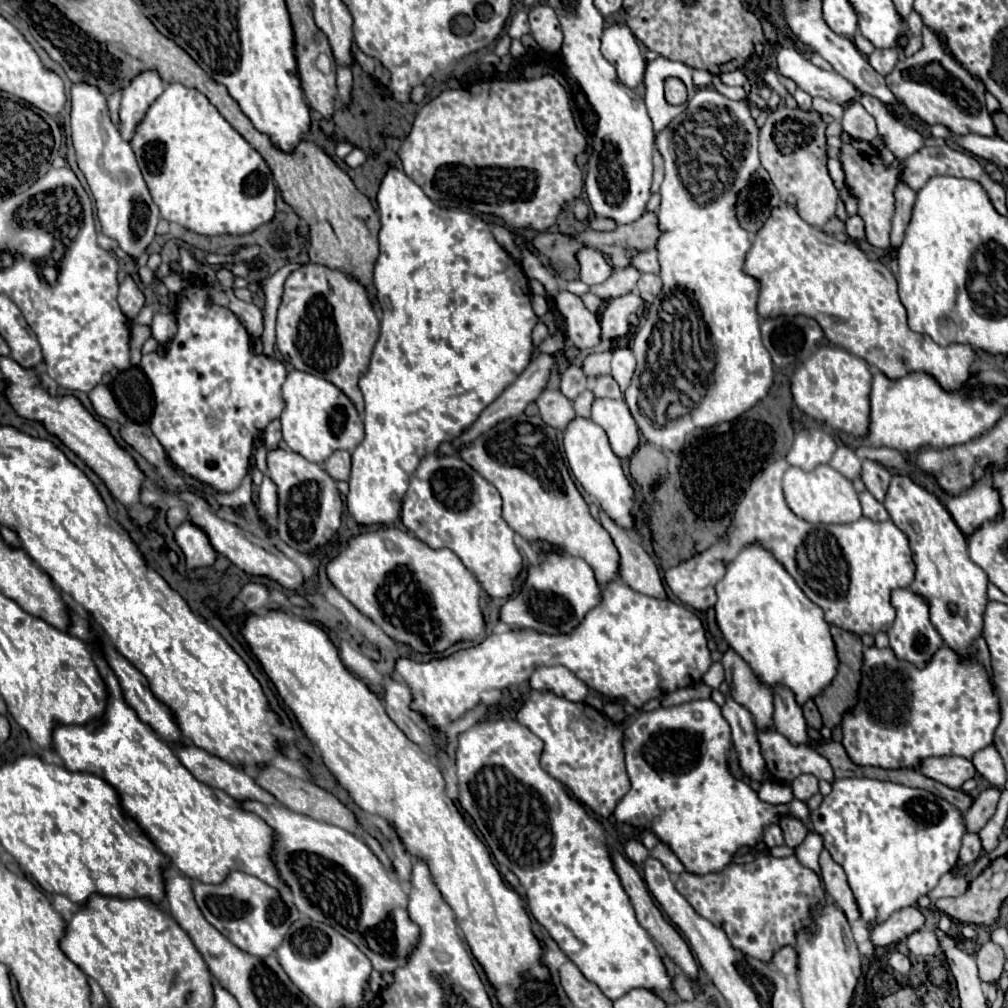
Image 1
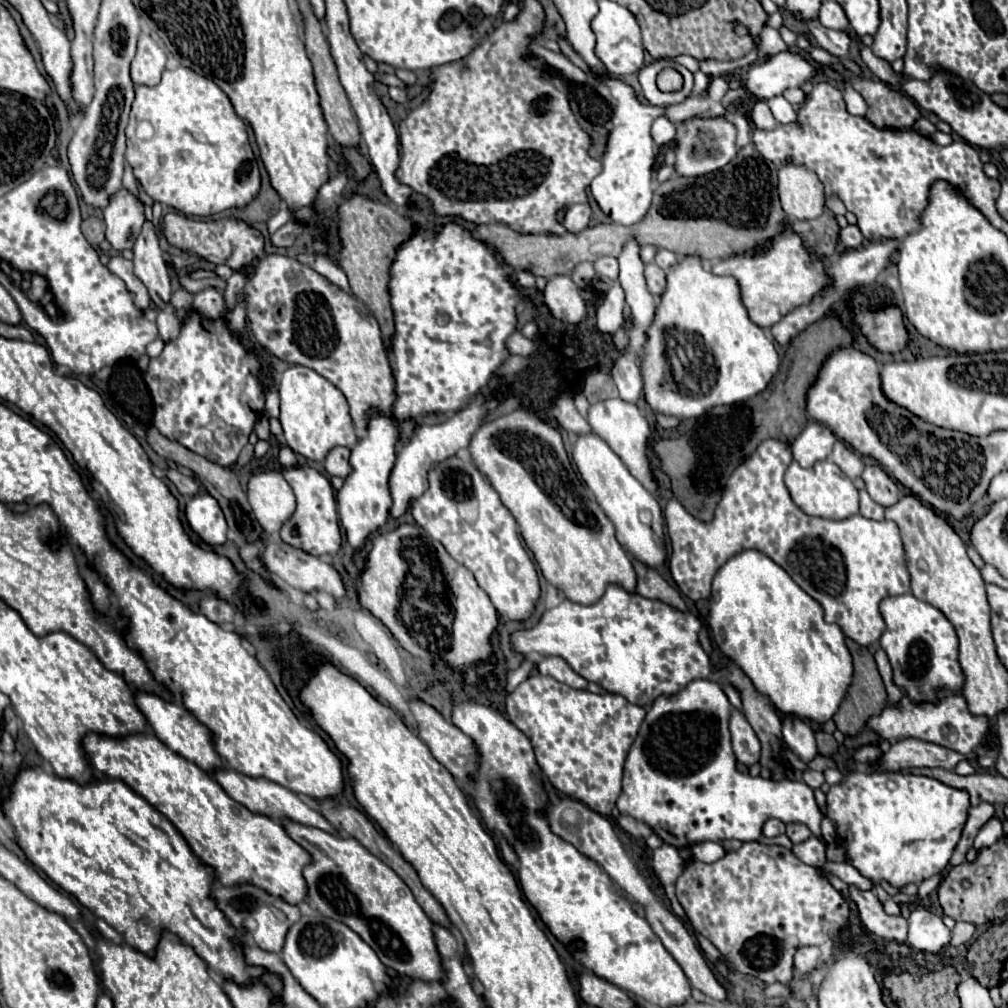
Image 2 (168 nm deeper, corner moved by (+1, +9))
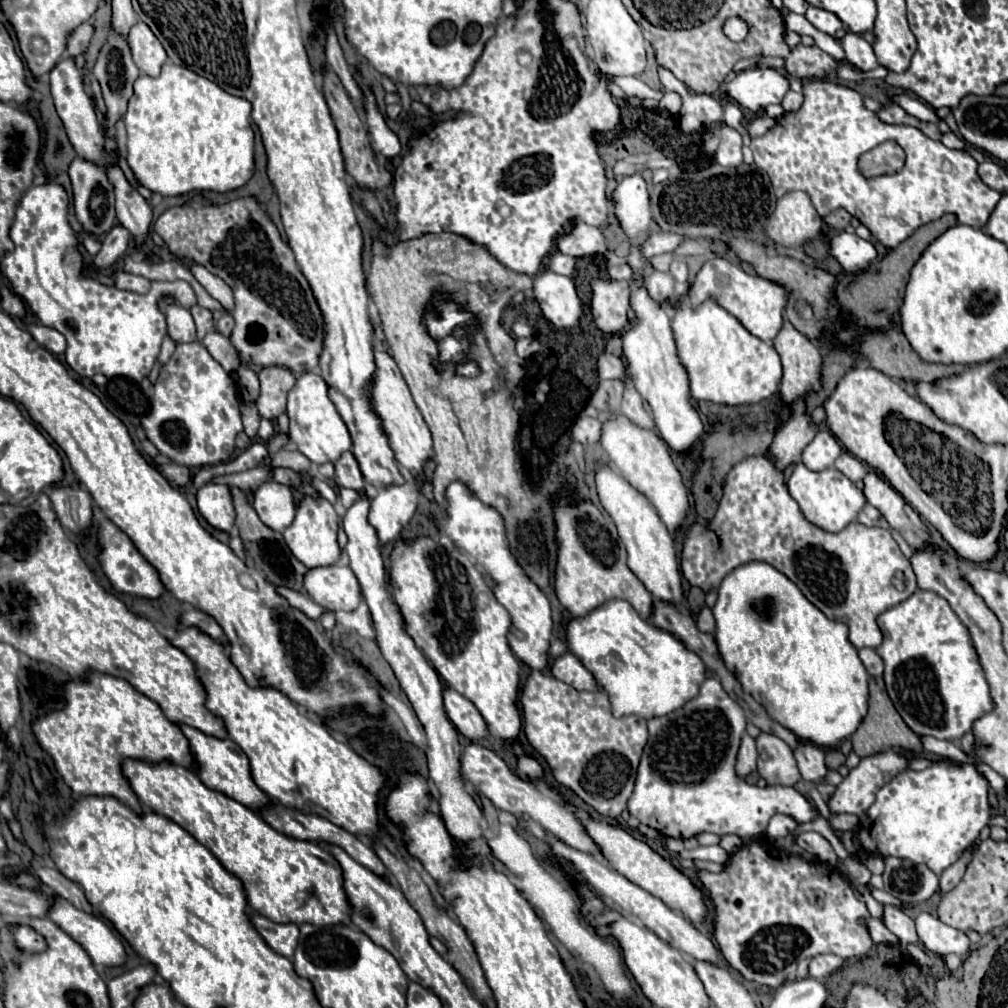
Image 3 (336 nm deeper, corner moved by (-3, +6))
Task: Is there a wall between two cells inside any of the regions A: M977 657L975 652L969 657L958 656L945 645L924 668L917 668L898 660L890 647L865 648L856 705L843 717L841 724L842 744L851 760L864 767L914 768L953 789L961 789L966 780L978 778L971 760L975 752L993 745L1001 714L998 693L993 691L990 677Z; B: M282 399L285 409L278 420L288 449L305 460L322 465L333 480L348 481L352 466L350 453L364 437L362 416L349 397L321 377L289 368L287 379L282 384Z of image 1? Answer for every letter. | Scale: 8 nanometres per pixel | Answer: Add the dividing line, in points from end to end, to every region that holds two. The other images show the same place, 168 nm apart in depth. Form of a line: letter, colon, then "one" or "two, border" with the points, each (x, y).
A: two, border (970, 760), (958, 755), (929, 756), (924, 758), (916, 768)
B: two, border (350, 452), (345, 449), (336, 450), (322, 465)

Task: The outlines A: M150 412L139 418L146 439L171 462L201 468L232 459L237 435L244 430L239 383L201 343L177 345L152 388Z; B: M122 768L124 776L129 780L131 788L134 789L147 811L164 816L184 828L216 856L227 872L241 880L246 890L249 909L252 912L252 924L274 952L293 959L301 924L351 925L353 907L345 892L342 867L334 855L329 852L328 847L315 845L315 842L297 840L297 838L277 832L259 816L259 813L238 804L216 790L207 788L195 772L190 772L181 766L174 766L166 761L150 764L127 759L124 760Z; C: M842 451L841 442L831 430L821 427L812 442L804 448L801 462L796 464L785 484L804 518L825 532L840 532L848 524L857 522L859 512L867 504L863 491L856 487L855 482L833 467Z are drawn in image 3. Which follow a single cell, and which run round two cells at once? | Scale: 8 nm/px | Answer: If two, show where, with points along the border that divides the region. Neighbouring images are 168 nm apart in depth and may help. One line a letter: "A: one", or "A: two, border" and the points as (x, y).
A: one
B: two, border (252, 913), (257, 912), (277, 923), (294, 923), (298, 927)
C: two, border (801, 462), (814, 471), (832, 467)

